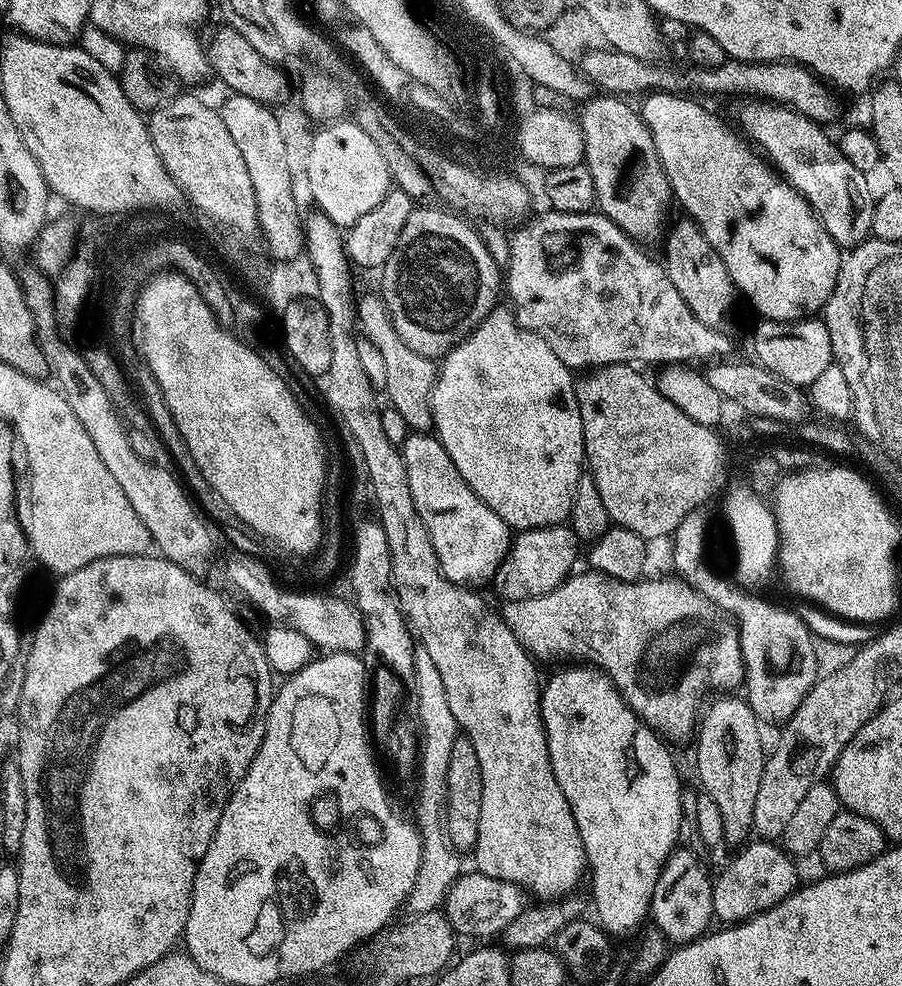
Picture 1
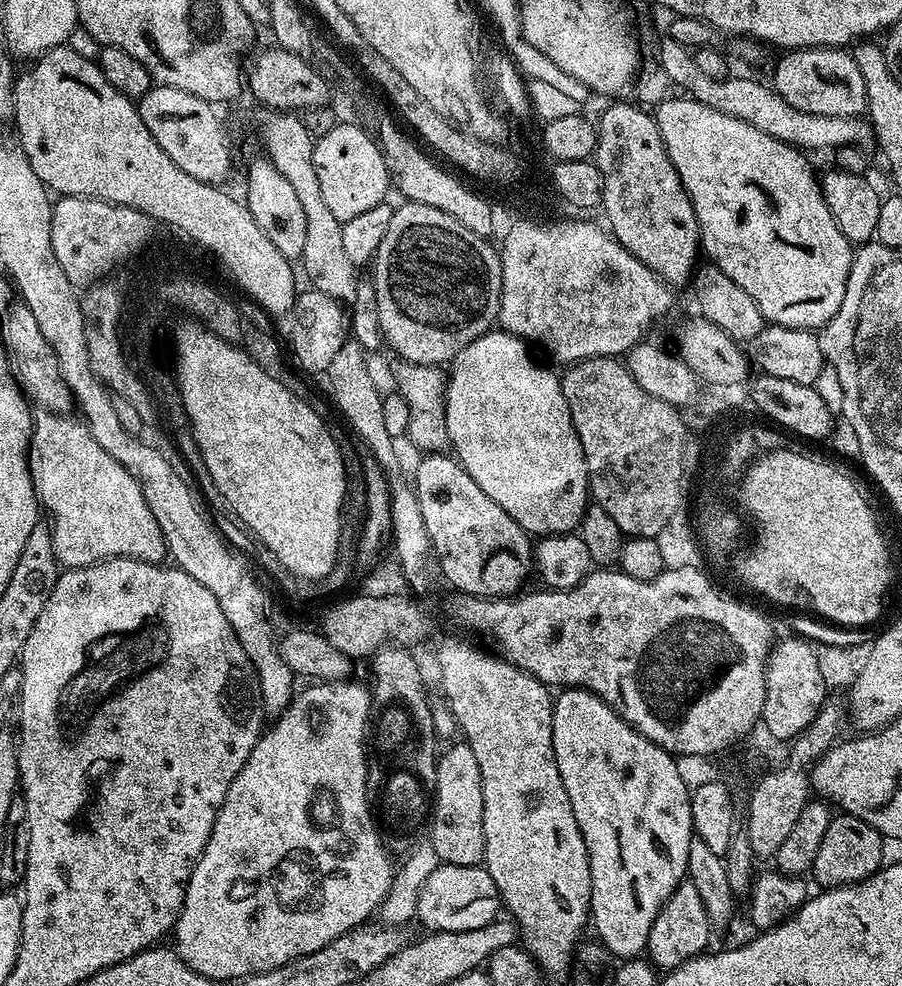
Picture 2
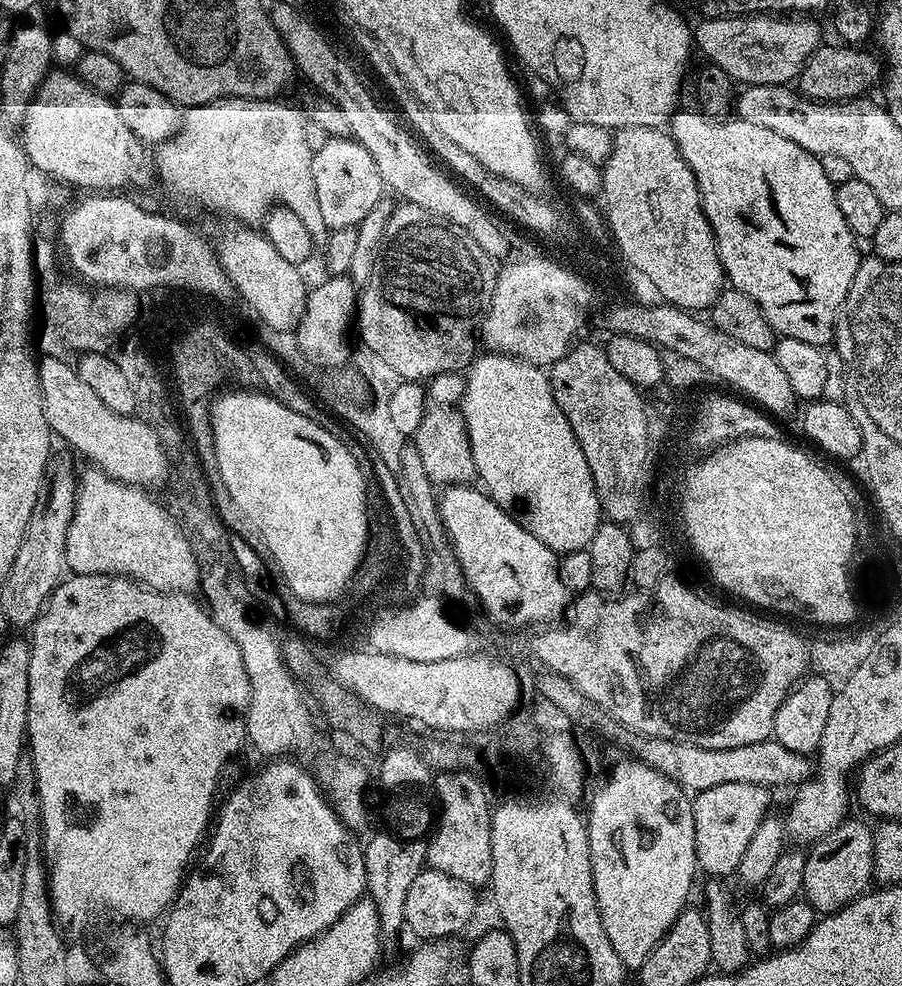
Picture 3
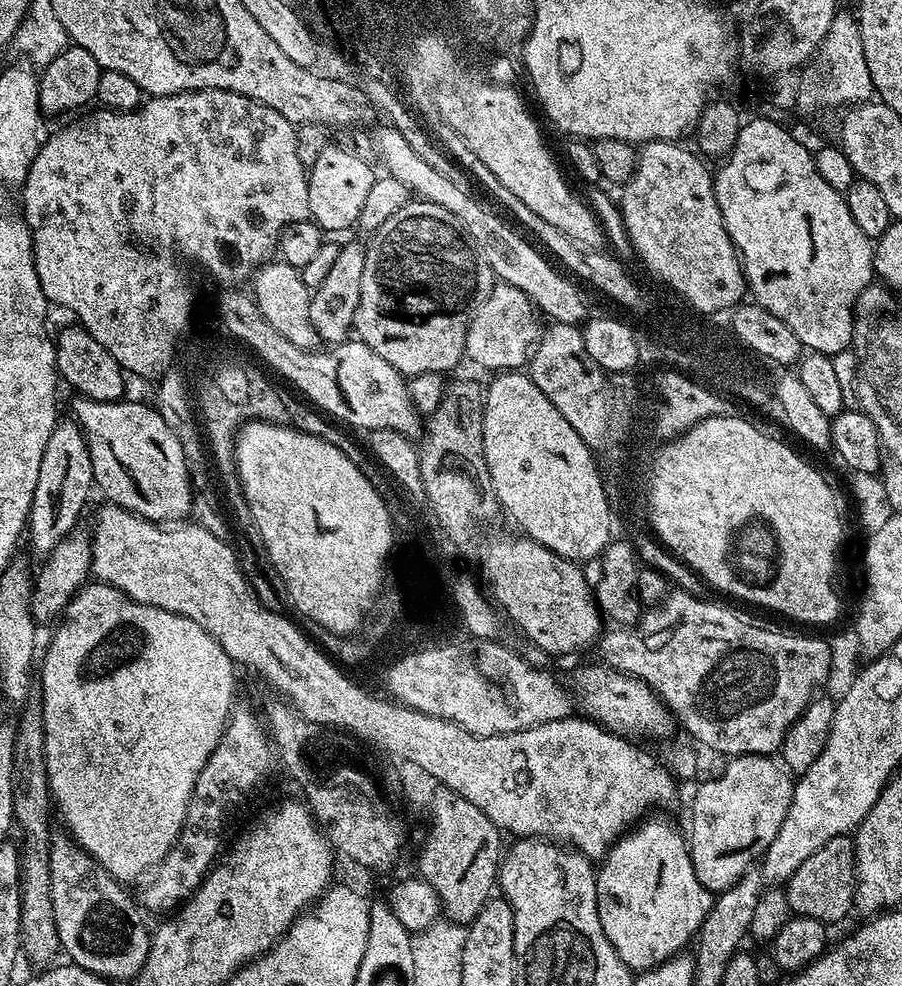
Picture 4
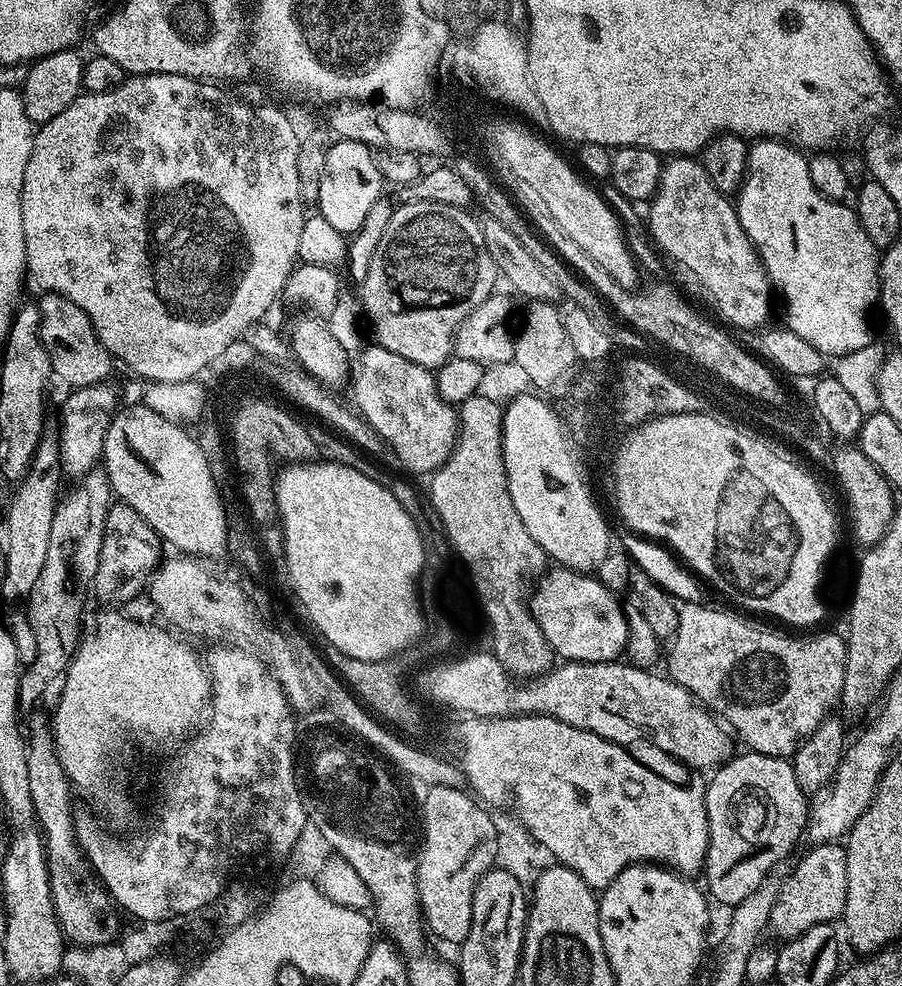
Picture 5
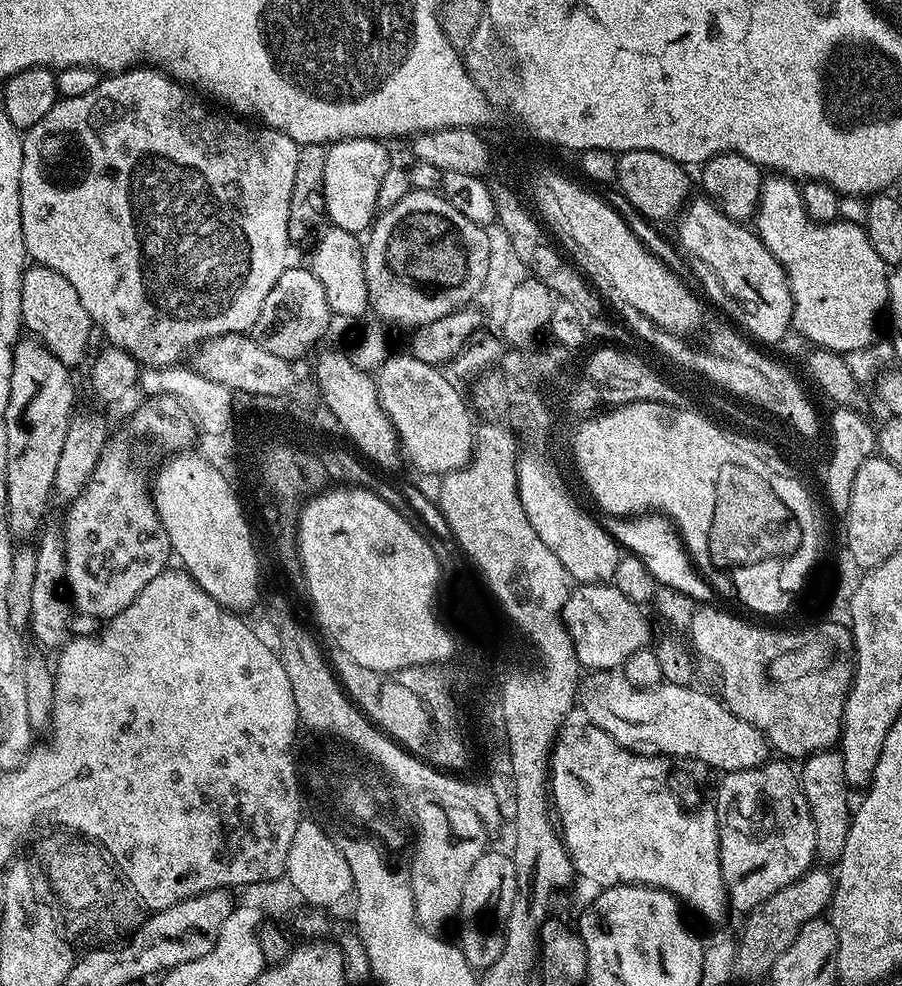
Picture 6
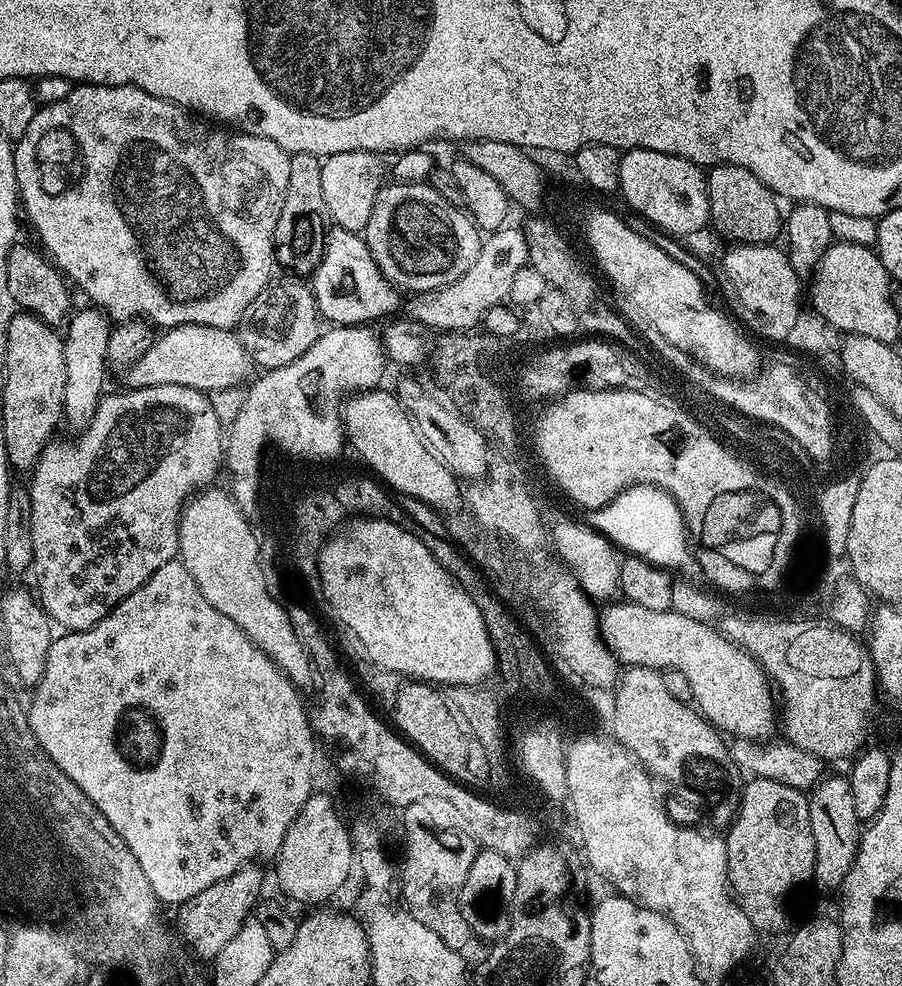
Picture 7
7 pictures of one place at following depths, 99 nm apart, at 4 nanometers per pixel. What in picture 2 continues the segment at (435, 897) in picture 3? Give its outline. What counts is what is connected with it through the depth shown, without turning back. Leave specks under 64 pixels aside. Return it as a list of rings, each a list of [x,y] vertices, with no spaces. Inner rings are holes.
[[[440,863],[426,878],[418,894],[416,920],[424,923],[432,932],[457,932],[478,930],[478,926],[491,924],[501,915],[502,905],[498,886],[483,866],[454,866]]]

